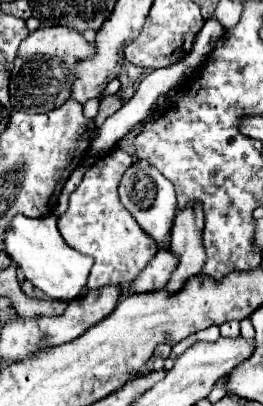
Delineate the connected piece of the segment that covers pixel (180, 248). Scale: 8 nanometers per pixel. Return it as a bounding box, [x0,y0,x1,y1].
[166,204,204,292]

